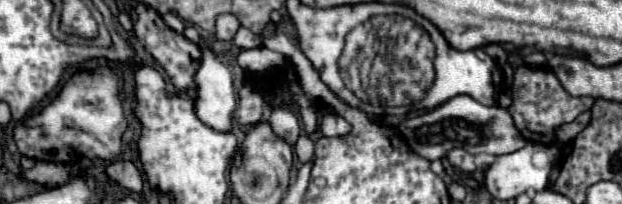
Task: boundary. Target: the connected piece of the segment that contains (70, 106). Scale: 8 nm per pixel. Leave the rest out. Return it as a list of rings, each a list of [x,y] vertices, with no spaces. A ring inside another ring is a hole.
[[[96,69],[94,73],[76,73],[58,93],[58,97],[46,105],[38,115],[30,117],[24,125],[26,127],[44,127],[44,125],[64,125],[70,129],[80,129],[88,135],[92,135],[102,147],[96,147],[96,151],[90,151],[86,157],[94,157],[103,161],[112,161],[120,153],[120,143],[122,143],[122,133],[126,129],[126,117],[122,111],[122,101],[118,97],[120,91],[120,81],[114,71],[106,69]]]

